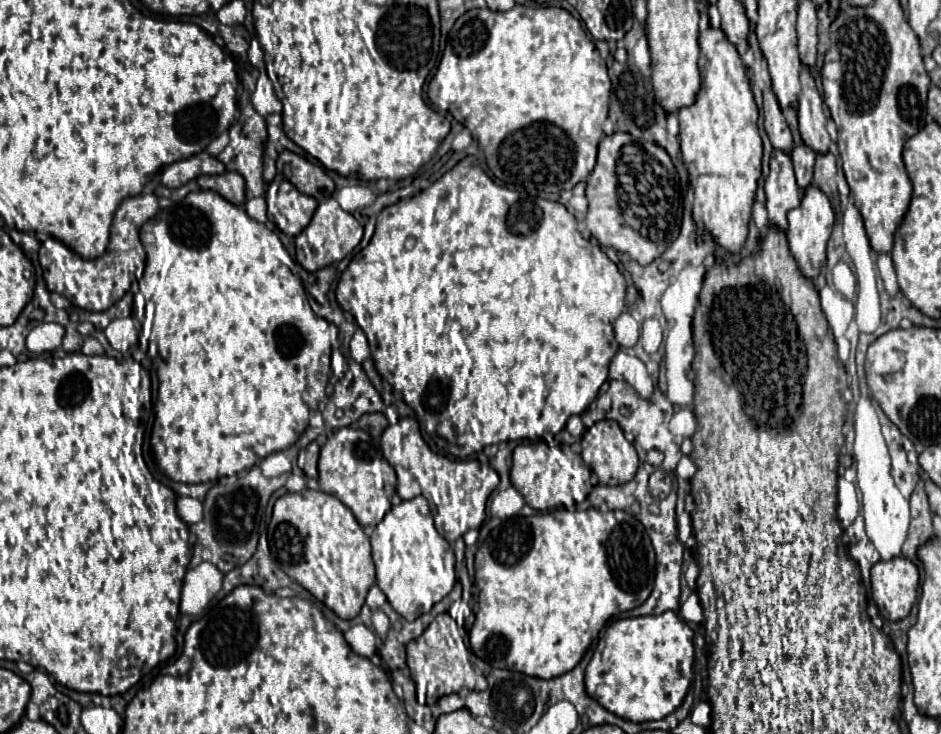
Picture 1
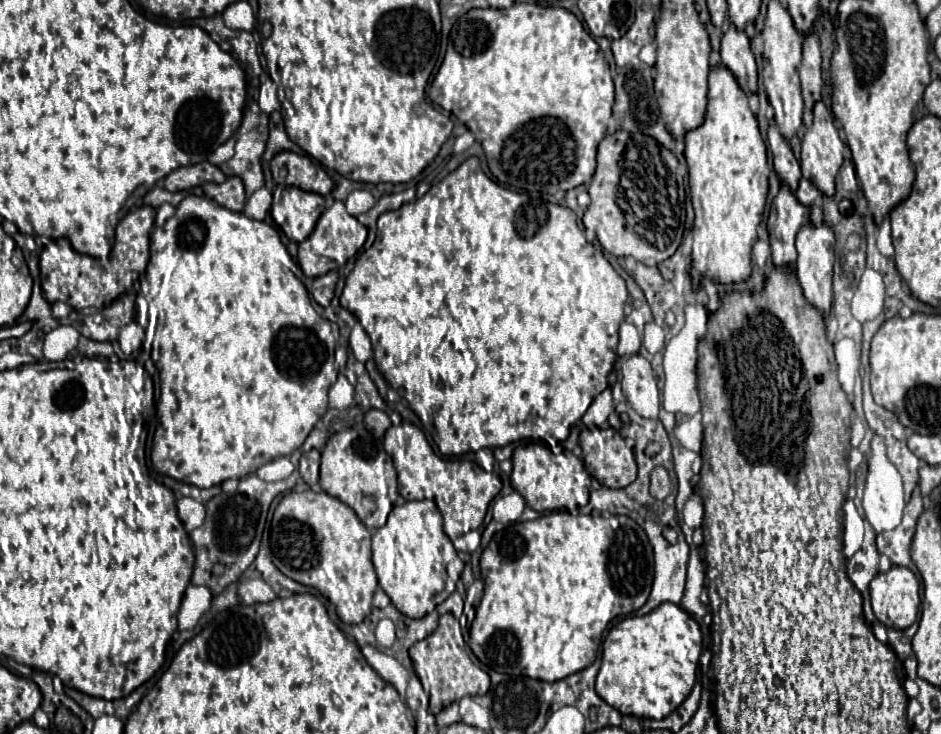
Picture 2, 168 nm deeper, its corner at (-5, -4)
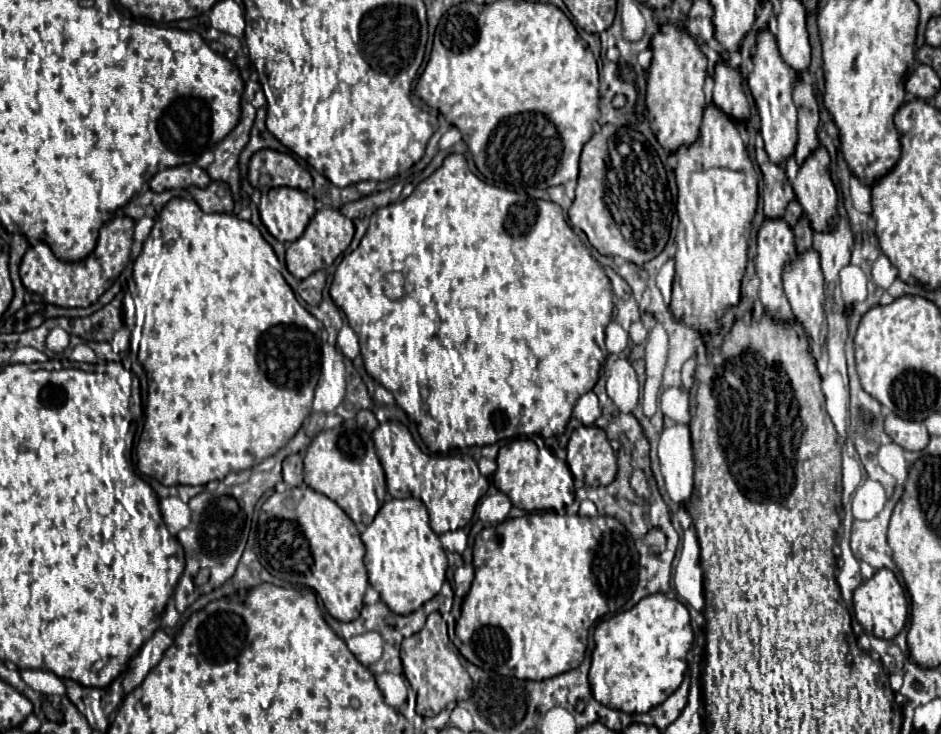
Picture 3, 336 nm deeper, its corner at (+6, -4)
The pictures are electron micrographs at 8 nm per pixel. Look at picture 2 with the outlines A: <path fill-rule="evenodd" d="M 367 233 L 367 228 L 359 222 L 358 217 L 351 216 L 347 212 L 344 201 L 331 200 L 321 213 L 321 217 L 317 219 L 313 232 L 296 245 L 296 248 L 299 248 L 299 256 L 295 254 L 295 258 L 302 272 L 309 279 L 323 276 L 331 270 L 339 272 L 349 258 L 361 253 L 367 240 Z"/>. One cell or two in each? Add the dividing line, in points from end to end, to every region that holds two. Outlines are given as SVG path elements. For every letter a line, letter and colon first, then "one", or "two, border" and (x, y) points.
A: one

